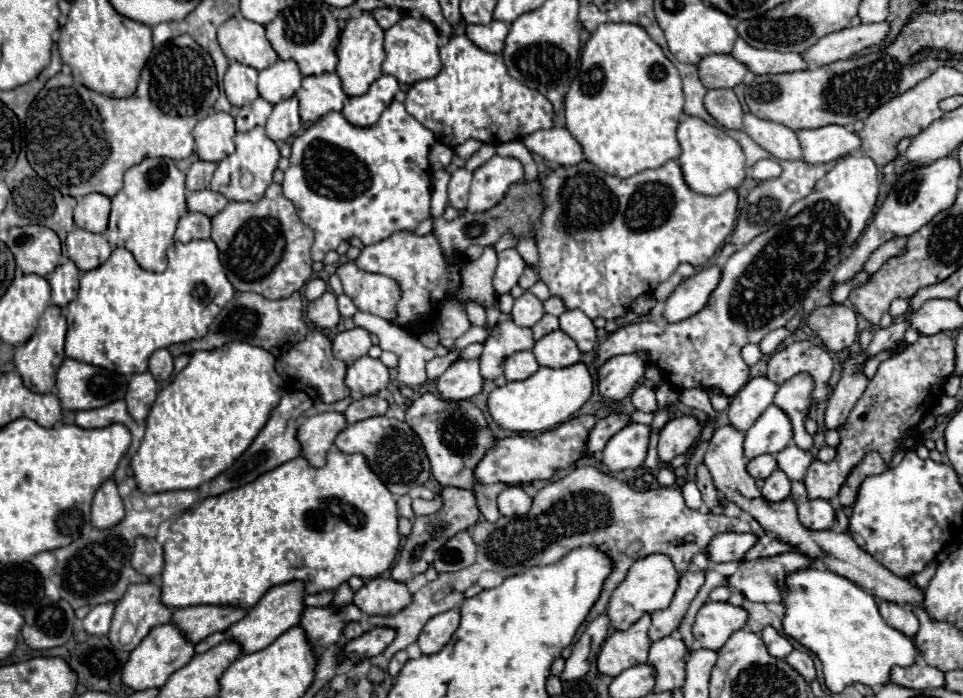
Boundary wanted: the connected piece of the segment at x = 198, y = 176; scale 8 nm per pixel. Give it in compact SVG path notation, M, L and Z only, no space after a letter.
M195 161L187 171L187 189L189 191L207 189L215 169L217 169L217 165L211 161Z

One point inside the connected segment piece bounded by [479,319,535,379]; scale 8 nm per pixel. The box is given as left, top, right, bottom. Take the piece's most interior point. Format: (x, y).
(507, 338)

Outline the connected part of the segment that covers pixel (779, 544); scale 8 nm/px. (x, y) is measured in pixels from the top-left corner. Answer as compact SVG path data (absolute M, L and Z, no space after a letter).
M773 540L769 545L767 545L761 552L761 557L772 557L777 554L795 551L796 549L787 543L779 540Z

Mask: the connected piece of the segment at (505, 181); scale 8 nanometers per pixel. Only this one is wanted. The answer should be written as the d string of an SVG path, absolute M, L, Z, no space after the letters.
M491 157L485 165L473 171L473 183L469 191L469 213L481 213L497 205L507 187L523 179L523 165L513 157Z

